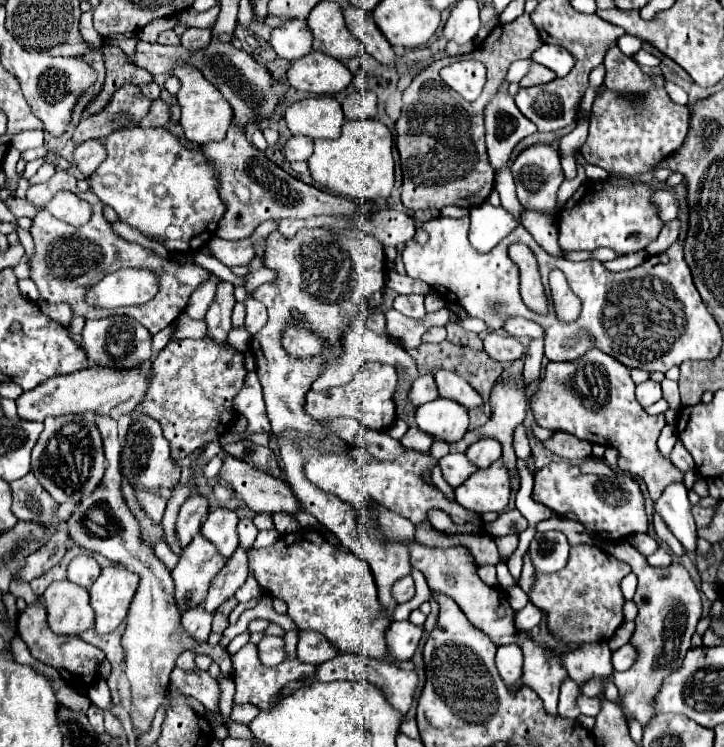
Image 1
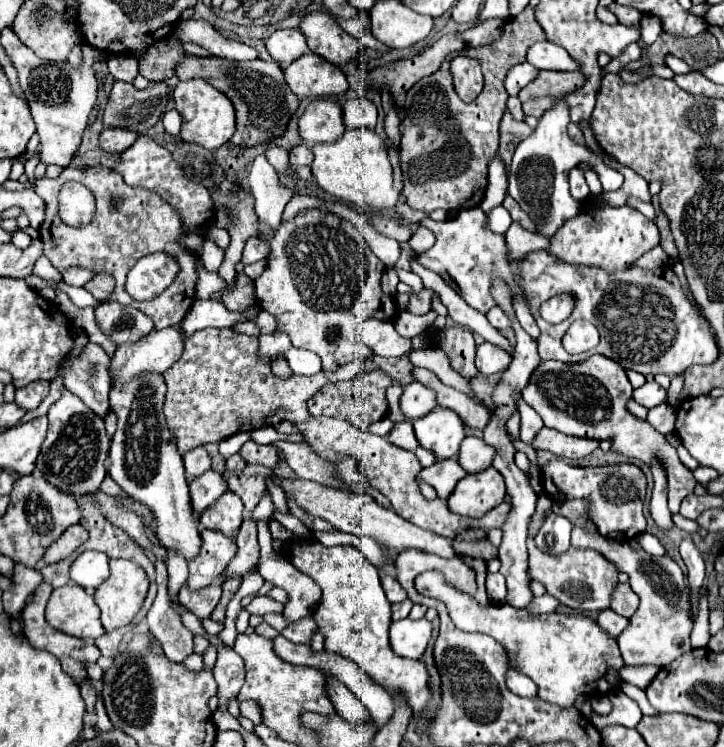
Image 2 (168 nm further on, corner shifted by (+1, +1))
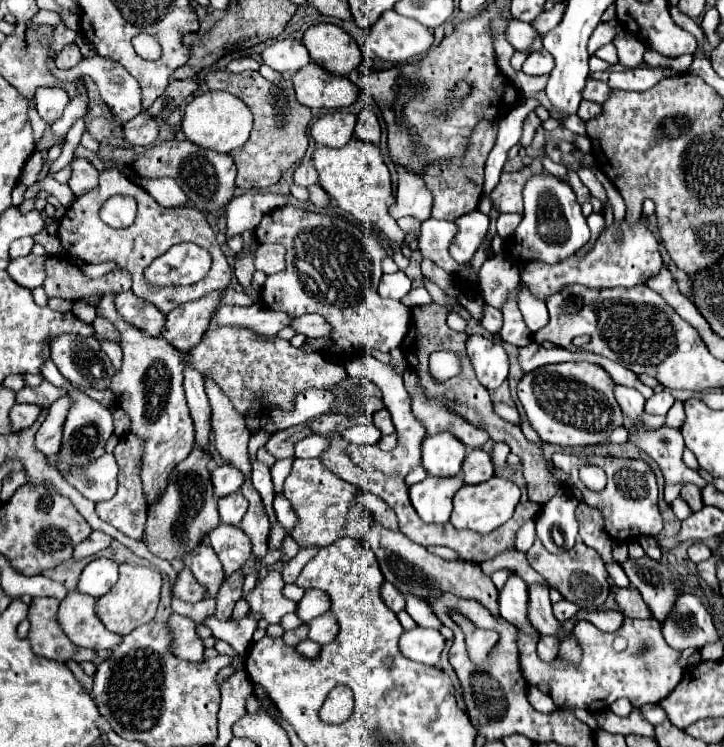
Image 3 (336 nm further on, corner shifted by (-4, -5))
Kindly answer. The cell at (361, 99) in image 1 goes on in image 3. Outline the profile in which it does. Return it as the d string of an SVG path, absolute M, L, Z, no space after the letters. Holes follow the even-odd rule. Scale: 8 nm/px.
M363 110L357 116L357 128L355 128L355 136L369 142L369 144L379 144L379 136L381 136L381 128L379 128L379 120L377 114L373 110Z

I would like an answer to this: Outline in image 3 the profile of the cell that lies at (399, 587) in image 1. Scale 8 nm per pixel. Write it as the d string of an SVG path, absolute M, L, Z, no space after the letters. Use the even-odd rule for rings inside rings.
M385 582L385 584L381 586L381 598L383 598L383 602L385 602L393 612L405 610L405 598L403 598L403 594L401 594L391 582Z

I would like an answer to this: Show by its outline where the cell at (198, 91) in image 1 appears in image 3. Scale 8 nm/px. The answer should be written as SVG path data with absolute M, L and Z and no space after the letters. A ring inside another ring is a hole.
M205 92L201 96L195 96L187 108L181 122L181 130L185 132L187 140L197 144L199 148L215 150L215 152L231 152L239 148L243 142L247 142L251 132L253 116L249 108L235 96L227 92Z

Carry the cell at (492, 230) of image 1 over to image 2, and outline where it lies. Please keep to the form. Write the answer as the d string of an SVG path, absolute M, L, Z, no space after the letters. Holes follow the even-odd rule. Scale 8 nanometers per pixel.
M498 206L494 208L490 214L488 214L488 226L490 230L494 230L496 234L504 234L512 224L512 218L510 214L504 210L504 206Z

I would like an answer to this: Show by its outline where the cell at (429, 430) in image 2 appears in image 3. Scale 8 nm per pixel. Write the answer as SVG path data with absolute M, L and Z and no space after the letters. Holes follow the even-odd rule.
M451 432L425 436L423 466L431 476L455 476L461 472L465 450L465 444L451 436Z

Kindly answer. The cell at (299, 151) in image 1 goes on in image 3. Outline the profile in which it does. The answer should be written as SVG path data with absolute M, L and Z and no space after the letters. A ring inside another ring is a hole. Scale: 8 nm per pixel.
M303 160L295 172L293 172L293 182L299 184L299 186L311 186L317 182L317 172L315 172L315 166L311 164L311 160Z

